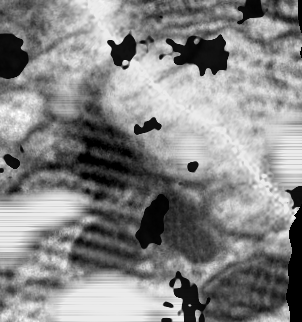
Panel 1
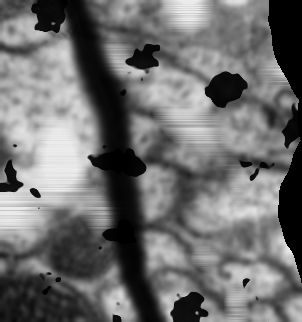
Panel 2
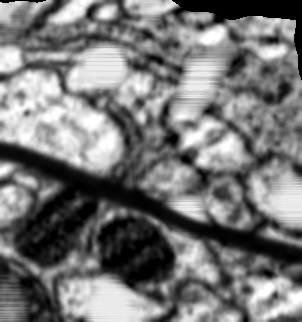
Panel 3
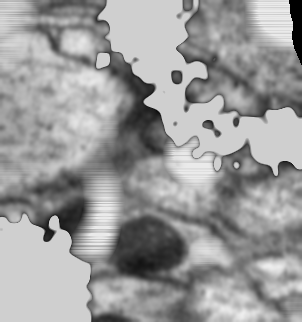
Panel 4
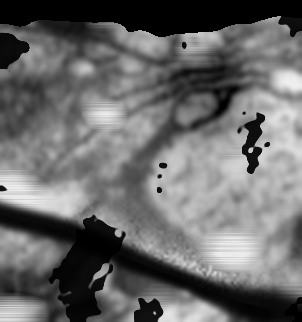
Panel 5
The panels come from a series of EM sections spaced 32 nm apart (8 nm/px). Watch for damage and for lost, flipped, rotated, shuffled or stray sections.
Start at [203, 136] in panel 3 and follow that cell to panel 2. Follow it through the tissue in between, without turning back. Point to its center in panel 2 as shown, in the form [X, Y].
[156, 86]

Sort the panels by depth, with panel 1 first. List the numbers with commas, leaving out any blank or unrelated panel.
1, 5, 4, 3, 2

